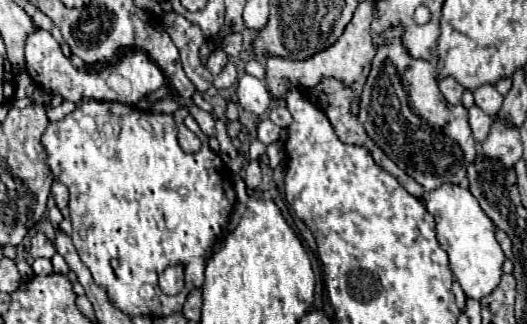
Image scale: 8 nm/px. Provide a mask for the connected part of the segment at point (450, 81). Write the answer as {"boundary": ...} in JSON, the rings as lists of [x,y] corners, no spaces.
{"boundary":[[[442,78],[442,80],[438,82],[438,86],[440,86],[440,92],[442,92],[442,96],[446,98],[446,102],[448,102],[450,106],[458,106],[458,104],[462,102],[464,88],[462,88],[454,78]]]}

